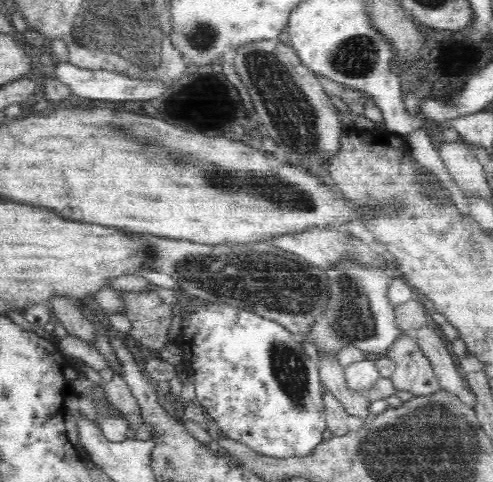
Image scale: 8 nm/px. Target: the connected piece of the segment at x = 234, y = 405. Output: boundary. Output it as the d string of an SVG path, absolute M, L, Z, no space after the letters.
M181 296L180 303L175 309L176 313L184 315L183 327L180 330L178 337L174 339L175 344L182 349L183 360L182 364L188 372L195 390L195 401L198 405L207 410L207 416L216 422L220 427L221 434L236 442L240 442L252 448L254 452L266 456L273 456L276 458L288 457L302 457L310 455L318 444L322 443L324 439L324 432L326 432L327 422L325 421L325 412L323 405L323 395L321 387L321 379L319 376L319 369L316 359L310 357L306 351L301 351L301 346L296 342L294 334L290 334L281 324L268 320L263 316L258 316L252 311L244 311L241 308L232 307L231 304L212 304L211 302L204 302L200 298L189 298L188 296Z

